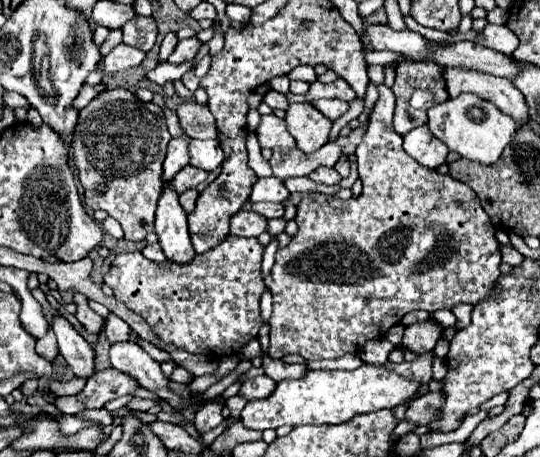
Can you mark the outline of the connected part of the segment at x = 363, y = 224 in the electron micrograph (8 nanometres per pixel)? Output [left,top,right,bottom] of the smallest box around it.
[264,83,502,361]

